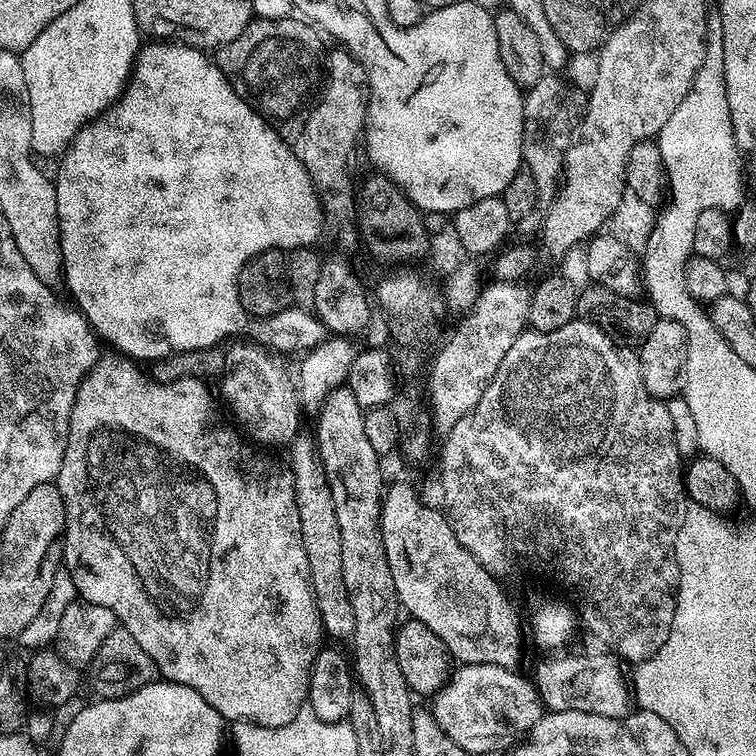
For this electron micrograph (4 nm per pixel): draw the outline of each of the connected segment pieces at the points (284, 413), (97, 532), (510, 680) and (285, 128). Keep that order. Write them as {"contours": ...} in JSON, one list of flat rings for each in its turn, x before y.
{"contours":[[[242,340,236,343,240,344,227,349,225,353,224,368,218,383,225,402,239,422,237,425,255,443,260,442,268,446,291,445,299,437,300,422,303,422,304,415,300,408,300,399,296,395,295,377,291,370,289,372,285,364,287,361,276,352,255,342]],[[104,354,78,386,62,466,54,481,60,489,66,510,63,571,70,574,76,595,83,603,106,606,116,615,119,627,134,634,134,642,150,654,156,663,157,673,165,681,198,690,198,694,202,694,202,698,206,698,206,702,210,702,210,706,214,706,225,721,249,720,271,728,286,726,286,722,290,722,305,707,310,670,326,640,312,592,310,562,306,562,304,522,300,518,300,501,296,495,292,469,285,465,283,468,278,461,255,452,256,448,251,443,240,441,241,433,220,417,212,401,212,392,204,380,182,378,178,382,157,384,150,382,145,371,139,372,135,367,139,368,129,357]],[[460,664,457,669,436,693,430,711,440,729,454,738,462,750,472,754,496,752,512,728,524,734,538,722,542,714,540,697,533,681,519,676,519,671,499,668,497,664]],[[253,18,234,42,226,42,214,52,214,63,222,70,232,89,289,142,295,142,304,133,304,121,312,112,322,84,319,38,317,29,300,18]]]}

